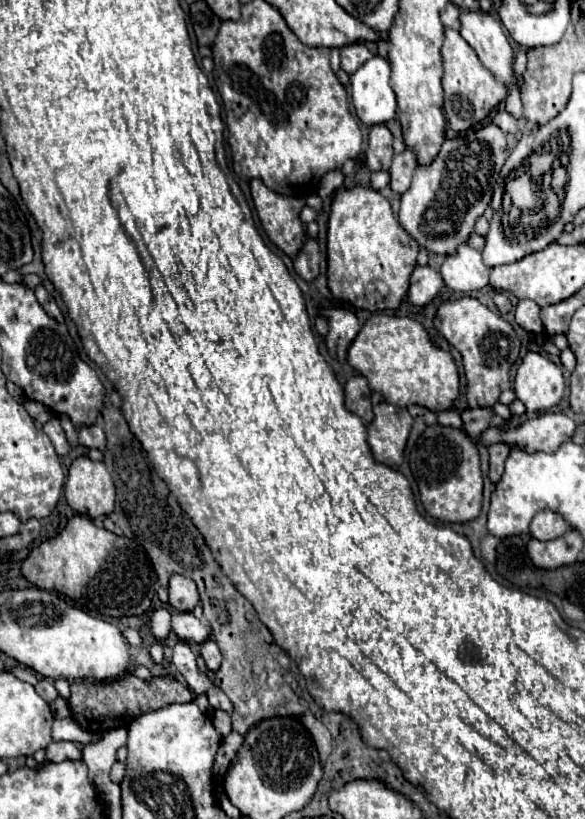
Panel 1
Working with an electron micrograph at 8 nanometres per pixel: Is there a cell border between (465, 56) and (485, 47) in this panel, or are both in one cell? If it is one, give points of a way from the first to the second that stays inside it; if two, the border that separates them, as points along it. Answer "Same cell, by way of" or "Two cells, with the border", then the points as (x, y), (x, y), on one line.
Two cells, with the border (459, 30), (460, 35), (476, 51), (476, 55), (478, 55), (482, 65), (494, 75), (499, 84), (507, 87), (507, 97), (503, 104)

